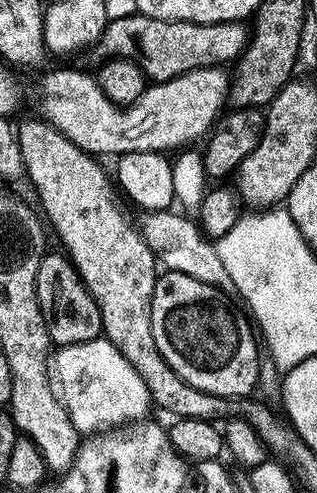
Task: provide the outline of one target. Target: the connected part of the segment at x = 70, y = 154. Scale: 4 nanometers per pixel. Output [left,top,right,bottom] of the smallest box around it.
[18,117,233,423]

